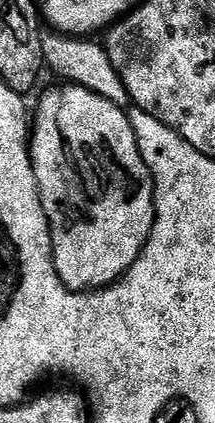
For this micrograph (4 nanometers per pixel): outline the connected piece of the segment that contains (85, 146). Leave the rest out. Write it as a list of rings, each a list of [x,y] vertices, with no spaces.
[[[55,85],[52,91],[47,91],[39,99],[39,112],[33,115],[33,130],[29,135],[31,149],[31,164],[39,182],[39,192],[47,219],[51,223],[51,248],[55,258],[55,268],[61,281],[70,291],[100,291],[102,287],[109,287],[122,277],[123,274],[137,261],[143,252],[143,247],[149,241],[151,230],[155,224],[155,182],[151,170],[145,165],[141,157],[141,149],[137,145],[137,137],[133,131],[130,114],[124,108],[113,105],[113,101],[105,101],[84,87],[70,85]]]

